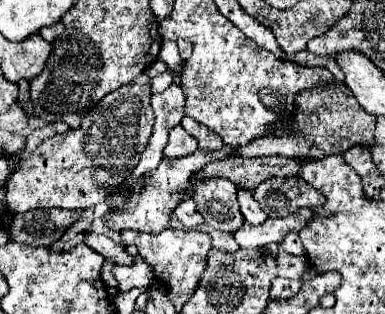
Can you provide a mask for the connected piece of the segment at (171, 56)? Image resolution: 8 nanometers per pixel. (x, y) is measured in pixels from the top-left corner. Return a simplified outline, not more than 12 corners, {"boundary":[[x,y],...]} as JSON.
{"boundary":[[165,41],[159,59],[183,77],[185,61],[179,57],[177,43]]}

